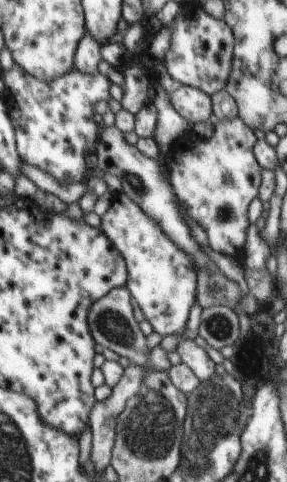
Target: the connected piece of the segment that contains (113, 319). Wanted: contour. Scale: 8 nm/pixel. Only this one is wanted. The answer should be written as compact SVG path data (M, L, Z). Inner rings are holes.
M126 286L112 289L89 308L88 324L92 336L101 347L115 351L121 357L127 357L133 366L145 366L152 349L147 344L147 336L141 332L131 306L132 295Z

